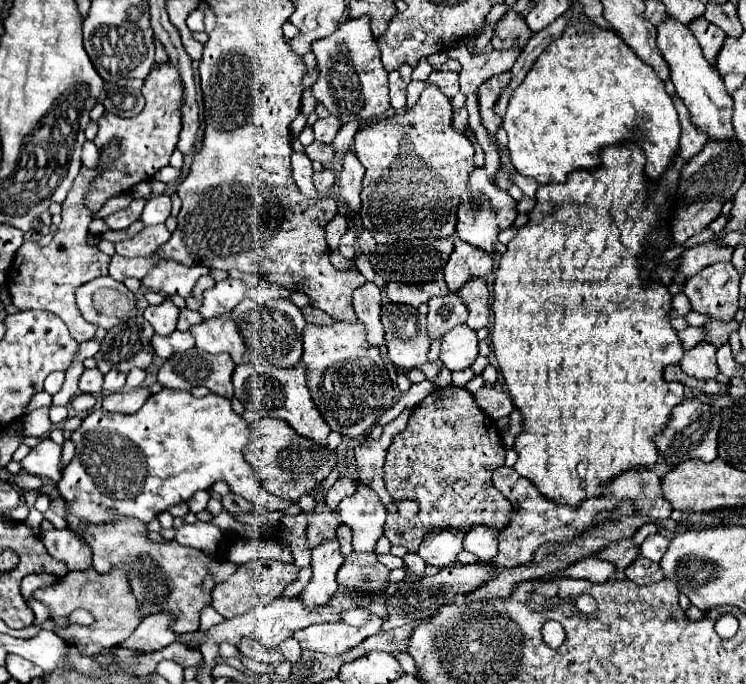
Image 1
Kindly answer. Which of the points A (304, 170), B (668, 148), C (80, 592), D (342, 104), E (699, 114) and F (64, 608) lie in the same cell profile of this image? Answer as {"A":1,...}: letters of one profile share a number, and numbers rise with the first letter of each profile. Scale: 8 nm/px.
{"A":1,"B":2,"C":3,"D":4,"E":5,"F":3}

